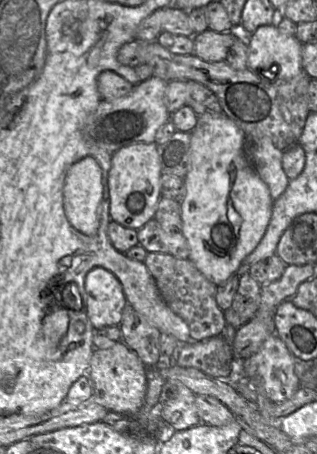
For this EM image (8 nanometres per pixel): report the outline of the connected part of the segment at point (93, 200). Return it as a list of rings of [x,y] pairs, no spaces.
[[[87,156],[71,165],[63,196],[69,223],[85,235],[95,235],[100,224],[103,197],[102,170],[96,159]]]

